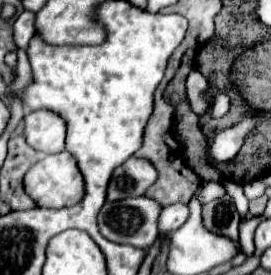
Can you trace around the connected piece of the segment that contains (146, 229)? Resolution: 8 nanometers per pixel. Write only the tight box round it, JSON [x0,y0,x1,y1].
[97,196,161,250]

